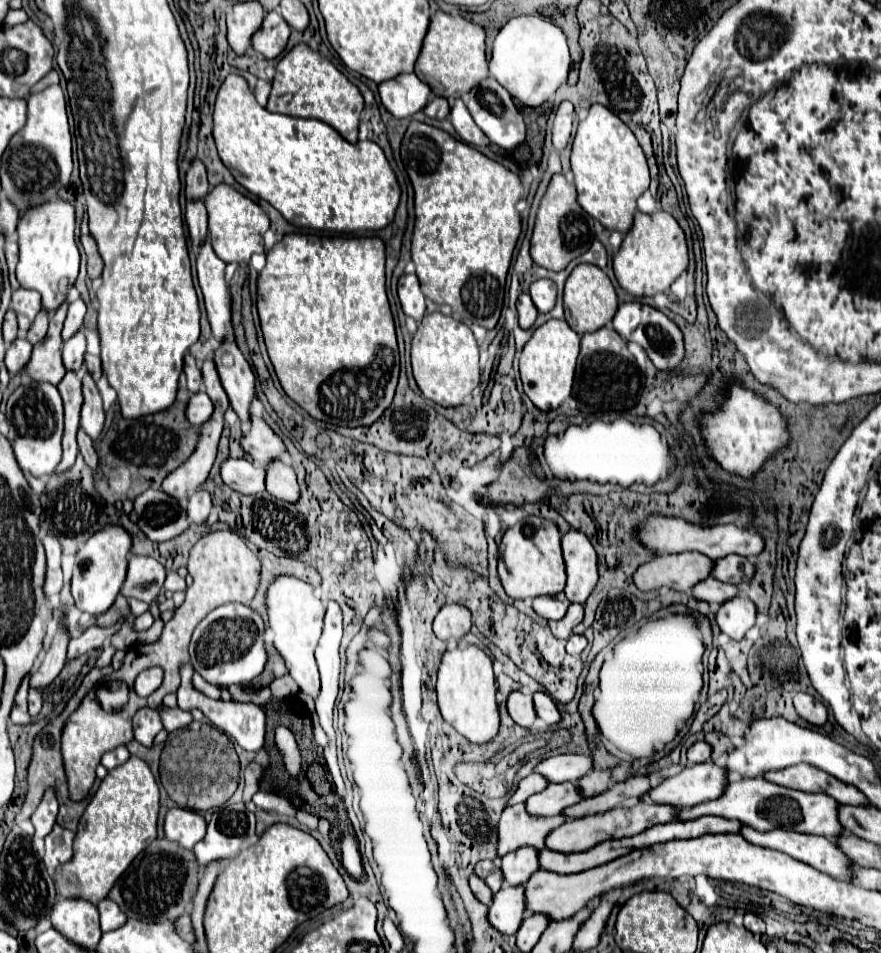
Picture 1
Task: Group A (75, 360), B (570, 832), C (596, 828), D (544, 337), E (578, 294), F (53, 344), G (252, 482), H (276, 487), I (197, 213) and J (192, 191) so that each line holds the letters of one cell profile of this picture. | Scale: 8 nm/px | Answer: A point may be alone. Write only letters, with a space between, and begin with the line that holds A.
A
B C
D
E
F
G
H
I
J

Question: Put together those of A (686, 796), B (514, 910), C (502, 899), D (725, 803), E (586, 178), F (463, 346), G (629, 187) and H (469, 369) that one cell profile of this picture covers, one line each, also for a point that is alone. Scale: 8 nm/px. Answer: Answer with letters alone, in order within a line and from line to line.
A
B C
D
E G
F H

